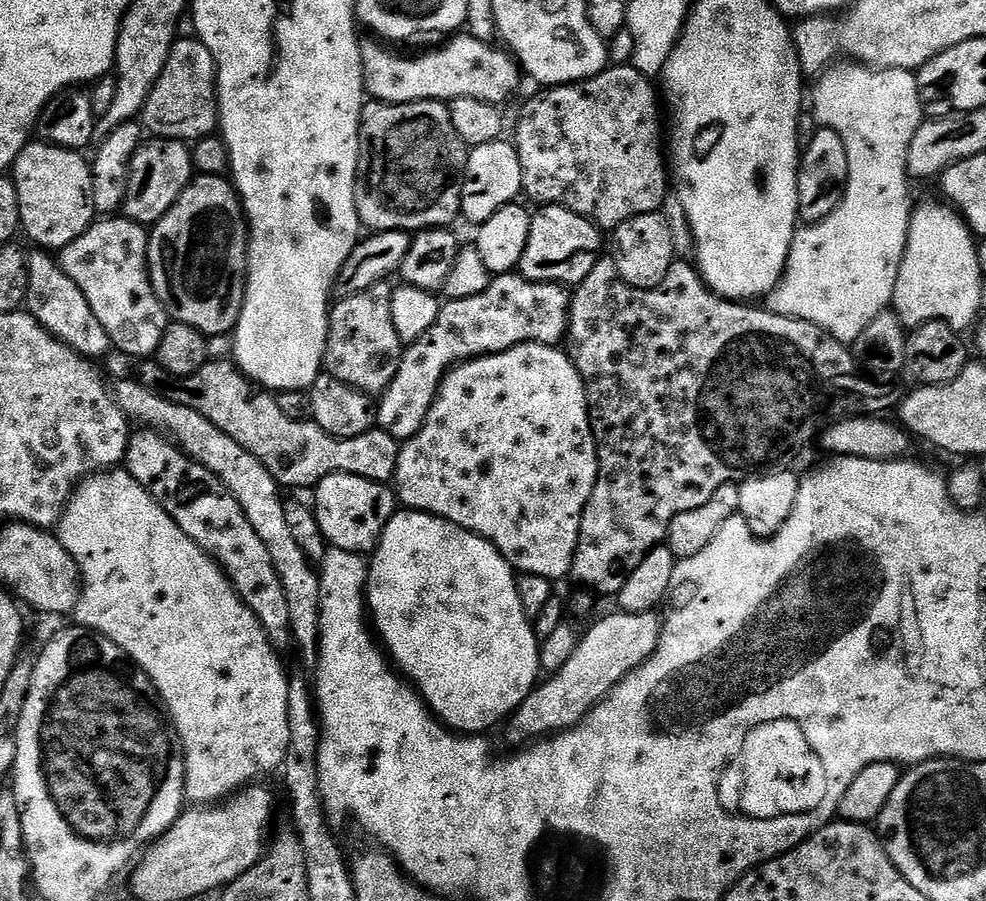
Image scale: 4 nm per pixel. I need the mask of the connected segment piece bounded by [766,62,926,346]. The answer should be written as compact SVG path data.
M844 62L841 68L831 68L832 67L829 67L827 71L819 77L821 80L817 82L816 89L814 89L813 92L811 89L810 108L812 104L813 110L811 109L811 111L814 113L814 119L817 125L837 132L846 146L848 185L844 188L844 199L841 200L840 205L834 209L825 220L819 220L816 224L811 226L801 227L799 231L797 231L796 237L792 239L790 254L788 255L788 264L784 268L784 275L780 277L780 284L778 287L776 287L773 292L768 293L766 304L767 307L778 316L793 316L796 320L810 322L814 326L826 330L831 336L842 341L843 344L851 346L855 344L858 337L864 333L866 326L870 326L870 322L874 322L874 318L878 318L878 314L885 311L892 303L892 295L896 289L898 274L900 273L900 267L904 261L904 251L908 249L908 224L912 220L912 213L914 211L914 200L908 197L908 184L910 185L908 151L910 150L910 142L914 138L914 134L926 119L926 113L923 104L920 102L920 95L918 94L916 72L907 72L901 68L861 66L856 62Z

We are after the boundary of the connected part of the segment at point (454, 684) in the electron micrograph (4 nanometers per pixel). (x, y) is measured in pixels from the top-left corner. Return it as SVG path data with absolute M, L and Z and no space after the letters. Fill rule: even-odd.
M411 510L397 511L391 522L384 528L376 551L371 553L368 565L368 586L366 589L366 608L370 613L371 623L378 633L378 640L386 649L391 663L410 681L413 688L420 693L424 703L432 709L433 716L445 728L457 734L484 734L487 728L496 723L507 721L512 713L520 707L524 699L537 687L536 675L540 672L540 648L533 625L527 614L522 610L522 602L516 589L517 573L512 565L504 561L504 556L488 540L475 536L449 520L431 516L429 512L413 512Z

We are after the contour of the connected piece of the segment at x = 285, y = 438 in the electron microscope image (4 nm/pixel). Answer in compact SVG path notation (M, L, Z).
M231 359L214 360L202 366L198 374L175 377L155 362L144 362L138 373L141 384L152 392L172 400L175 404L198 410L202 418L210 418L222 434L230 434L238 446L250 450L266 470L276 479L281 489L315 489L330 474L354 474L379 484L388 484L396 475L401 445L380 428L358 438L339 440L317 424L308 420L286 418L278 406L276 396L253 384Z

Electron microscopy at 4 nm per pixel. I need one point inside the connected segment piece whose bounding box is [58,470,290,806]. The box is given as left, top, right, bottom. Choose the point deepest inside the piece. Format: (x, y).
(167, 604)

